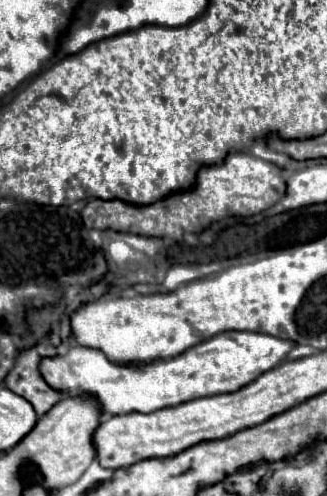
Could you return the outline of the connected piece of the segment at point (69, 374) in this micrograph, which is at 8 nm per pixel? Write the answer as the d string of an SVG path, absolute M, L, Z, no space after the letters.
M222 332L212 340L206 340L180 356L170 360L158 360L144 366L122 366L110 362L100 350L76 346L64 356L46 358L40 364L44 380L62 392L70 394L94 394L100 400L104 414L130 414L130 412L154 412L168 406L178 406L202 396L216 396L236 392L248 382L254 382L260 374L272 370L284 362L296 342L288 342L270 334L258 332Z

